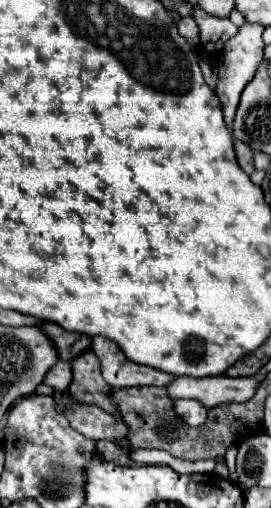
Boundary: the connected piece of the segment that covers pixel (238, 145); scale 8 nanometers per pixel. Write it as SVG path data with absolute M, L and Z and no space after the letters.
M234 140L234 152L236 152L236 160L240 164L240 168L246 172L246 174L252 174L254 168L252 168L252 150L242 144L240 140Z

